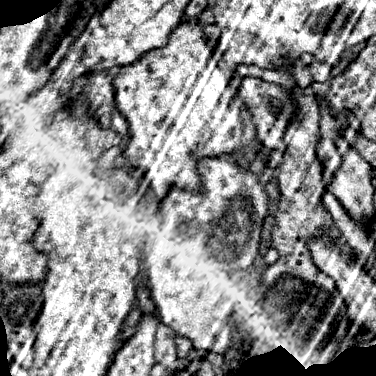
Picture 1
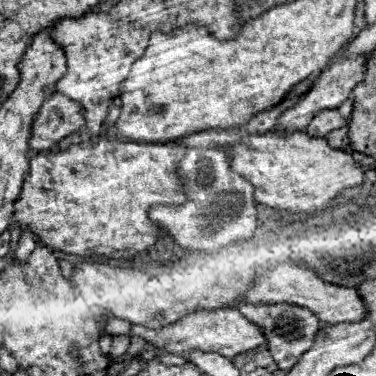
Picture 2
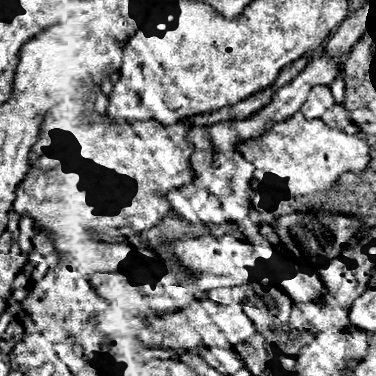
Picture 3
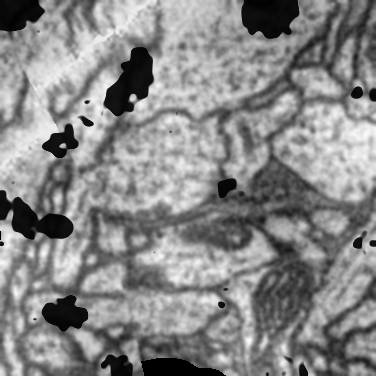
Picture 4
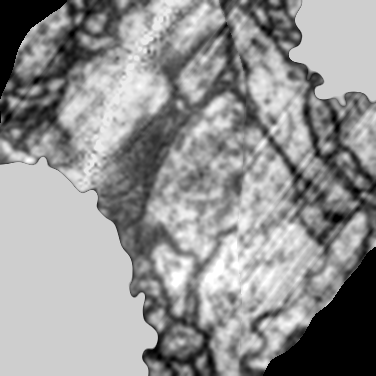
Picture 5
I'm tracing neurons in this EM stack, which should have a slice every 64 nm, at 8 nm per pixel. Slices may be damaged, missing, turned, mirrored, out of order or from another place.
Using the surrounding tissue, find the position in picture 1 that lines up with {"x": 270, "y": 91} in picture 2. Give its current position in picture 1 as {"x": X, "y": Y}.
{"x": 116, "y": 302}

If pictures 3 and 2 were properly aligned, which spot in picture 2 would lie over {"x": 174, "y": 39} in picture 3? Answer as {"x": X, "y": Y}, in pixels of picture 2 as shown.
{"x": 178, "y": 58}

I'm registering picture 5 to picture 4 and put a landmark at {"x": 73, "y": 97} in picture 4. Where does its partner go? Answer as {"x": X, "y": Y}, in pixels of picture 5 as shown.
{"x": 311, "y": 110}

